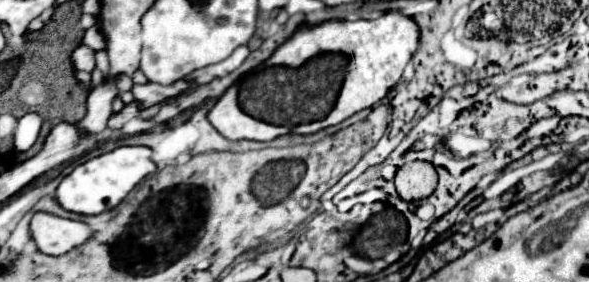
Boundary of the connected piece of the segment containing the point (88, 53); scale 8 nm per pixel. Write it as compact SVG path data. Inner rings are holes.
M79 45L73 51L73 65L77 71L87 71L91 73L95 69L95 51L87 45Z

